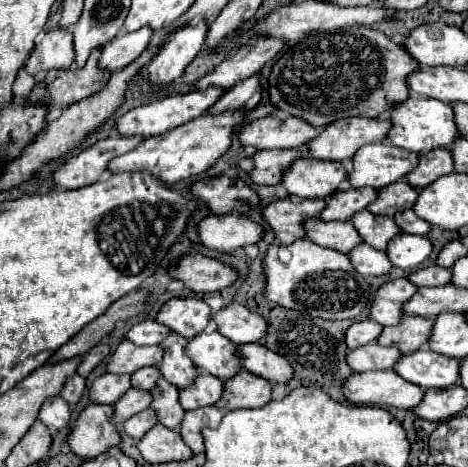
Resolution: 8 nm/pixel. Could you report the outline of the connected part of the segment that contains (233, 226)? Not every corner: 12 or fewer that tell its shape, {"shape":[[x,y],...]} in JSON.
{"shape":[[239,214],[199,222],[203,246],[219,252],[255,244],[263,228]]}

